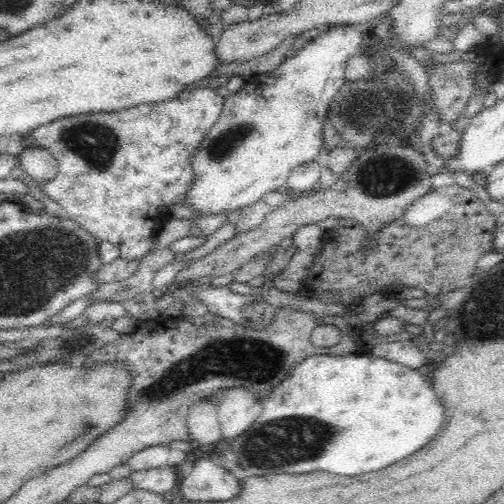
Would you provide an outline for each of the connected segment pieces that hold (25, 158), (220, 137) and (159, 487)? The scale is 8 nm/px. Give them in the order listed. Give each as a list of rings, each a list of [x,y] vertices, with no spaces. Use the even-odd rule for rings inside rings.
[[[26,148],[21,155],[21,168],[37,182],[53,180],[58,172],[58,162],[49,150]]]
[[[350,25],[328,26],[324,29],[324,32],[311,41],[308,41],[303,48],[296,50],[295,56],[285,58],[271,72],[253,74],[250,79],[246,80],[246,86],[242,90],[229,93],[224,98],[224,110],[222,110],[220,117],[215,120],[214,128],[208,130],[208,134],[202,138],[202,144],[198,146],[198,149],[193,154],[194,158],[192,158],[190,165],[192,165],[192,171],[194,171],[194,183],[191,184],[189,191],[186,192],[187,201],[185,205],[188,208],[192,208],[193,212],[199,217],[213,216],[214,214],[227,213],[230,210],[244,208],[254,202],[260,201],[268,192],[281,191],[286,188],[288,178],[293,169],[306,162],[314,161],[315,156],[320,152],[320,148],[325,142],[324,136],[326,134],[324,133],[324,126],[328,120],[326,114],[328,114],[328,108],[330,108],[330,101],[334,100],[334,96],[336,96],[335,92],[338,92],[338,89],[345,83],[345,68],[348,59],[359,53],[360,46],[365,44],[368,37],[368,32],[357,32],[351,29]]]
[[[166,464],[156,468],[133,470],[128,477],[136,489],[167,495],[179,482],[176,472],[180,469],[182,468]]]

